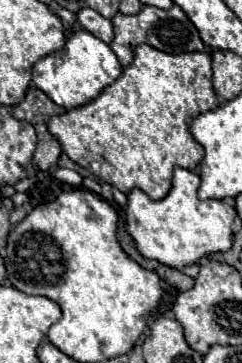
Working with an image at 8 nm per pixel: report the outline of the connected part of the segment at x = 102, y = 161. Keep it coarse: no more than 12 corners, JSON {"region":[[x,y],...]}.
{"region":[[150,45],[56,115],[62,151],[122,193],[170,191],[218,107],[210,53]]}

